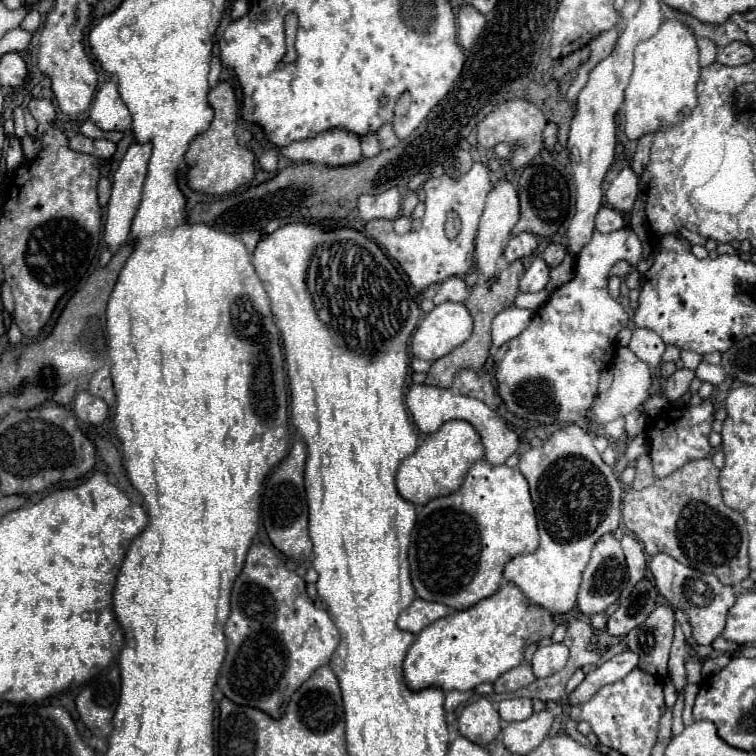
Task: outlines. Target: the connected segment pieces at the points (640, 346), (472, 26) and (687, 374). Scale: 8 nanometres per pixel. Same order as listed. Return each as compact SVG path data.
M634 329L634 335L632 335L632 341L628 347L638 359L648 363L652 369L660 365L662 353L666 349L660 335L656 335L656 331L652 331L652 329Z
M462 3L458 20L458 42L464 49L470 49L483 34L486 17L470 3Z
M678 369L674 371L668 379L666 379L666 387L664 387L664 393L670 401L676 401L678 397L682 397L688 387L690 387L690 381L694 379L694 371L692 369Z

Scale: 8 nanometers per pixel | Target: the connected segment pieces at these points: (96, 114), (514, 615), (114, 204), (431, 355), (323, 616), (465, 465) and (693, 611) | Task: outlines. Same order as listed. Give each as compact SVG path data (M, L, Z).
M106 81L88 111L88 119L98 125L102 131L128 131L132 125L132 115L126 103L120 99L118 85L114 81Z
M504 583L494 595L482 599L474 607L454 611L416 635L404 659L404 683L410 691L422 691L428 687L438 687L442 691L470 691L480 683L494 683L502 673L518 667L524 659L524 649L534 641L550 637L554 627L556 623L552 621L550 611L528 603L528 599L514 583Z
M134 141L122 163L118 165L116 173L114 173L114 185L112 185L112 197L108 203L108 215L106 215L106 225L104 225L104 241L110 247L110 251L118 251L118 247L122 247L128 237L130 237L130 225L132 219L136 215L136 209L140 205L140 197L142 197L142 187L146 181L146 173L148 173L148 161L152 155L152 143L138 143Z
M446 301L434 307L412 335L411 352L434 363L472 335L472 317L464 303Z
M252 545L246 563L232 587L232 613L226 621L228 655L220 669L218 689L236 705L246 705L280 719L292 693L310 679L310 675L326 665L340 643L340 633L324 607L316 607L306 593L306 583L294 571L288 571L280 555L266 545Z
M448 421L436 433L428 435L422 441L422 445L416 449L416 453L408 455L400 463L396 475L398 493L402 499L414 505L424 505L434 497L450 495L460 489L472 463L476 463L482 457L484 457L484 449L474 427L468 421Z
M656 553L650 563L648 569L654 577L654 583L658 587L658 591L662 593L662 597L678 609L684 609L690 613L690 625L692 625L692 637L698 645L712 645L716 637L722 635L724 627L726 627L726 617L728 611L732 609L734 601L736 601L736 593L732 587L722 585L716 575L704 575L696 569L690 569L682 563L678 563L676 559L672 559L666 553Z

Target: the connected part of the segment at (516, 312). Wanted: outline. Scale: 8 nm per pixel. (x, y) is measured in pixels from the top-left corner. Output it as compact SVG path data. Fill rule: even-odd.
M508 307L500 311L494 321L492 321L492 345L502 347L516 335L520 335L532 319L532 311L528 309L518 309L518 307Z

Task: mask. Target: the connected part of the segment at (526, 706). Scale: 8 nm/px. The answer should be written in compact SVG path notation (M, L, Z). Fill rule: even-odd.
M528 697L500 701L498 711L500 711L500 717L502 717L506 723L524 721L524 719L528 719L528 715L534 713L534 709L532 709L532 699L528 699Z

